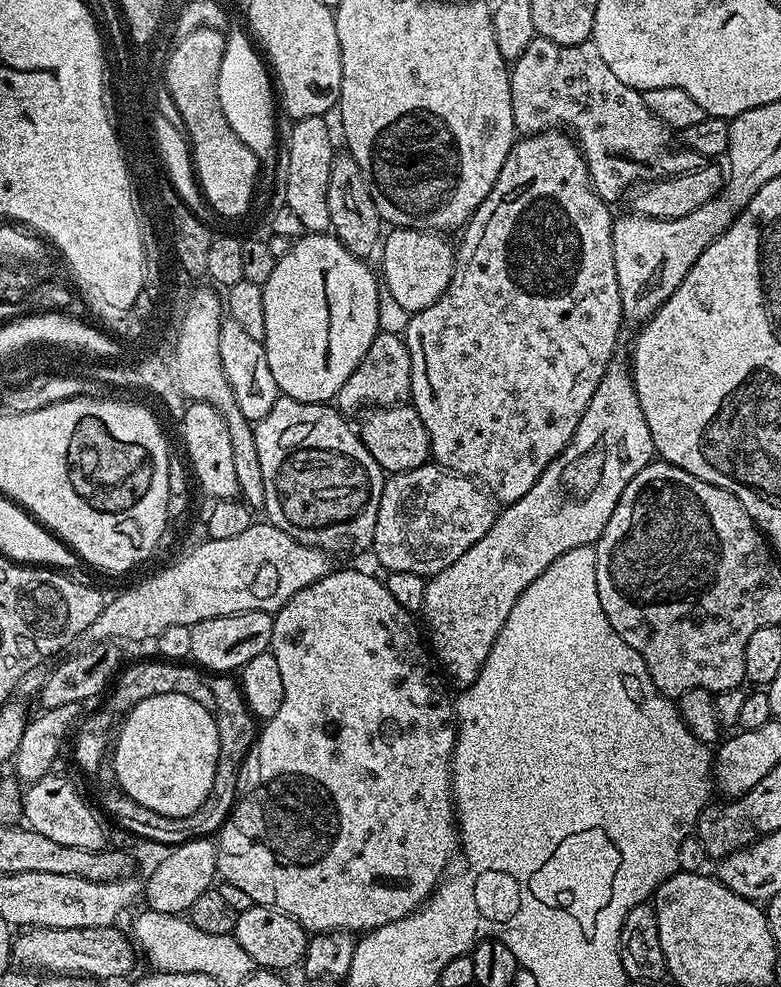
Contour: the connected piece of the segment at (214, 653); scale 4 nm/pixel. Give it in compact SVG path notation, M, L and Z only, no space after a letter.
M243 612L222 618L206 618L202 622L191 625L190 650L191 659L201 669L212 674L232 674L244 667L250 658L258 658L258 654L269 651L274 634L273 613Z

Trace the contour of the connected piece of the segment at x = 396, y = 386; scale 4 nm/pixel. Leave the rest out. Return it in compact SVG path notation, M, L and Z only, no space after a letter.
M377 332L374 342L370 342L370 350L366 350L366 358L358 362L354 374L342 382L342 390L338 390L334 404L341 413L378 408L391 408L393 404L403 404L412 395L412 363L408 348L404 344L403 335Z

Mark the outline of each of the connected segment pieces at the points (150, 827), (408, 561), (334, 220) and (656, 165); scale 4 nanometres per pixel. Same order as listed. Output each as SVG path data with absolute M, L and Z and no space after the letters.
M224 752L224 784L214 784L206 802L198 810L194 810L196 820L190 820L187 816L174 818L173 816L163 816L138 802L134 802L130 797L123 794L115 794L108 800L108 812L129 832L132 836L141 836L144 840L149 840L152 844L168 844L164 846L175 846L185 844L191 840L202 840L212 838L219 833L216 824L222 826L228 817L224 815L232 814L232 807L228 805L228 800L236 803L236 798L240 790L240 766L243 760L240 758L240 752Z
M435 462L423 464L420 468L393 472L384 481L382 502L378 506L378 522L374 526L371 551L376 552L376 560L388 572L418 574L425 578L437 576L450 562L455 562L490 530L498 515L498 504L487 488L470 476L457 476L441 468Z
M340 150L332 157L330 170L330 186L326 186L326 206L330 210L330 232L350 250L350 254L361 258L375 253L382 244L382 221L378 214L378 206L374 206L374 198L370 198L370 186L366 186L366 178L362 178L362 170L347 150Z
M537 35L530 42L530 46L522 50L520 57L511 61L508 77L517 133L525 137L539 136L541 132L567 130L580 146L580 153L584 156L592 179L592 189L603 200L615 202L634 184L686 174L690 170L698 170L706 163L702 154L683 146L677 147L677 152L664 152L664 121L659 120L646 106L640 89L626 86L626 82L621 82L610 71L610 66L606 66L606 61L602 54L598 54L598 46L594 43L555 44L545 36Z

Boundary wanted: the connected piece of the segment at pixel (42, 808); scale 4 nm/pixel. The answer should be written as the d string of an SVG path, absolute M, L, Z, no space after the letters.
M53 770L38 782L27 785L22 796L22 816L27 827L62 846L78 846L78 850L105 851L104 828L92 808L80 797L76 784L64 772Z

